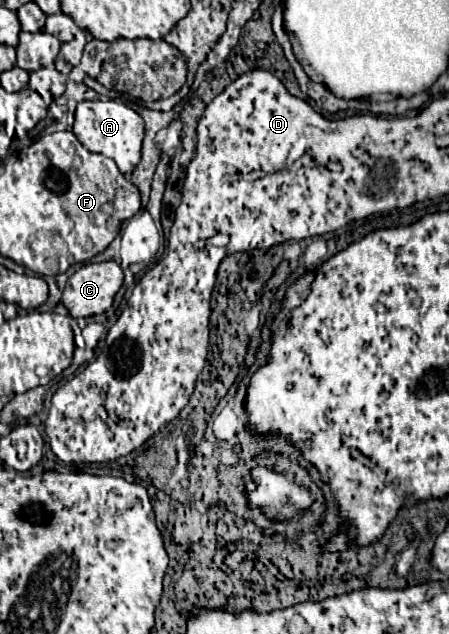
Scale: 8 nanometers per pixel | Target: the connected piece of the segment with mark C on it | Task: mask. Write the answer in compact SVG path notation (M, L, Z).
M86 263L66 283L62 303L72 317L94 317L106 313L122 287L124 273L118 263Z

